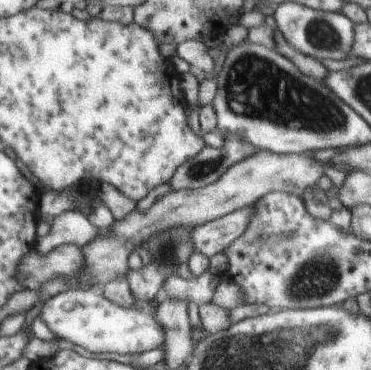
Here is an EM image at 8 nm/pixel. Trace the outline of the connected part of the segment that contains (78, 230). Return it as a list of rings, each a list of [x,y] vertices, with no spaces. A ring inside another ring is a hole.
[[[78,210],[74,212],[64,212],[60,216],[53,218],[51,231],[42,238],[38,238],[38,247],[36,252],[40,254],[50,254],[60,246],[74,244],[83,246],[94,242],[100,234],[108,234],[114,222],[107,228],[98,228],[92,225],[92,222]]]

